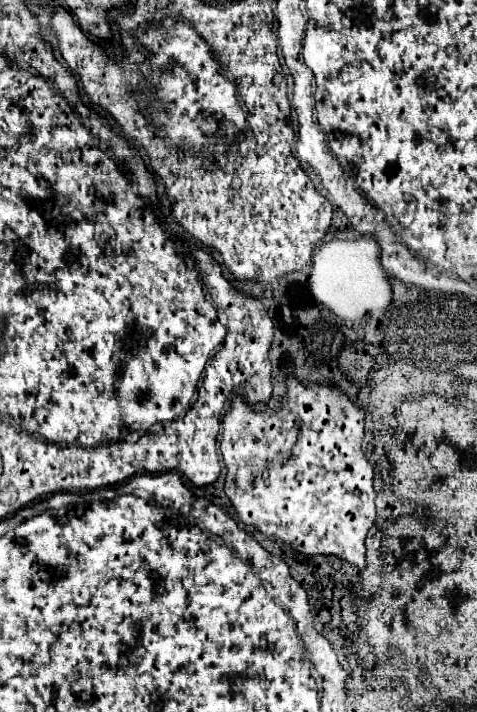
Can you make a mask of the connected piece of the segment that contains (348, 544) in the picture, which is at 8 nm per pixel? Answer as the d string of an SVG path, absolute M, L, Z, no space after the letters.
M287 380L287 388L287 400L277 412L253 412L237 398L233 412L229 410L225 414L221 436L221 454L227 466L225 492L239 512L241 522L255 526L263 534L281 538L307 556L337 556L357 568L365 568L365 536L375 520L375 496L369 496L369 500L357 504L357 508L353 508L353 504L349 504L349 508L341 508L341 504L329 508L329 496L317 488L317 472L313 472L313 468L317 468L317 456L333 456L333 460L361 456L365 412L337 388L327 388L327 384L303 386L297 380Z

